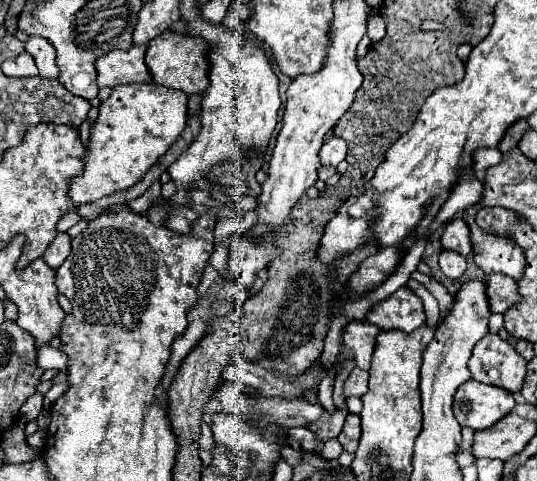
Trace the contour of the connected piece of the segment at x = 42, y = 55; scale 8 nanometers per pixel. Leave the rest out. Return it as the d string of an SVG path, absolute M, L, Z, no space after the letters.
M29 36L25 42L25 50L35 58L39 74L43 78L57 78L57 64L55 64L55 48L47 38Z

